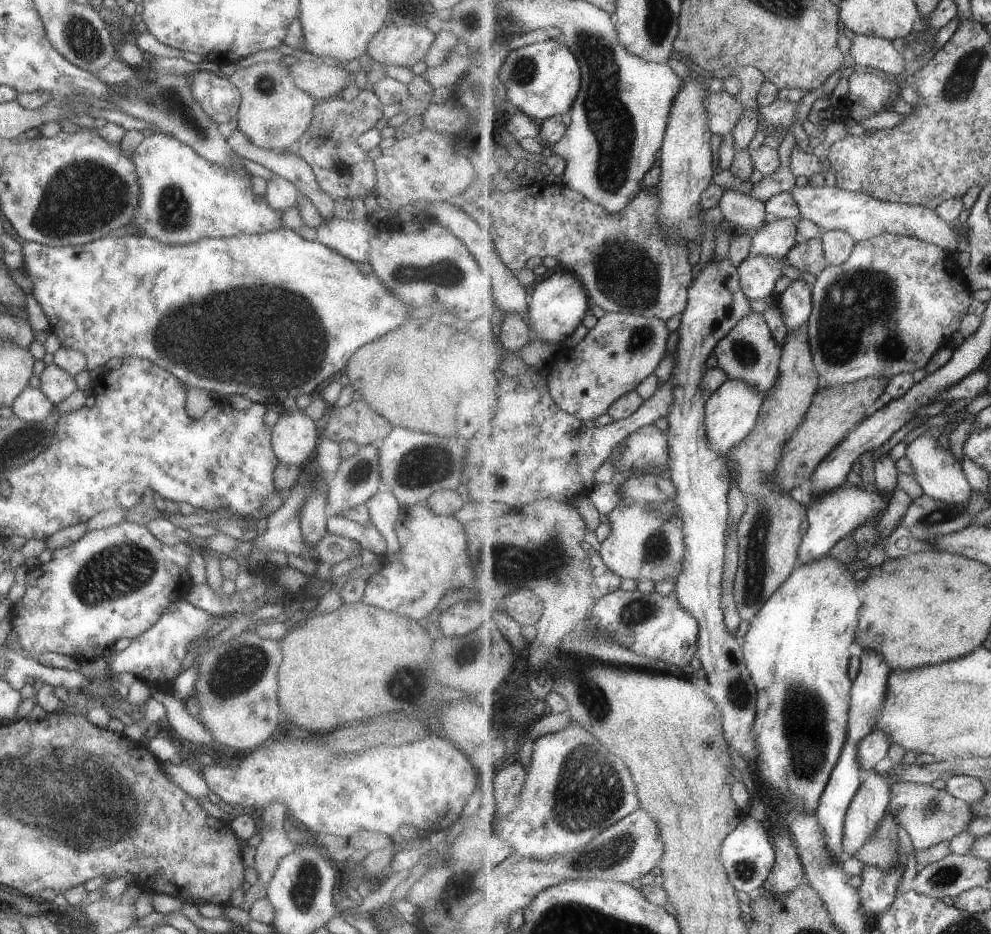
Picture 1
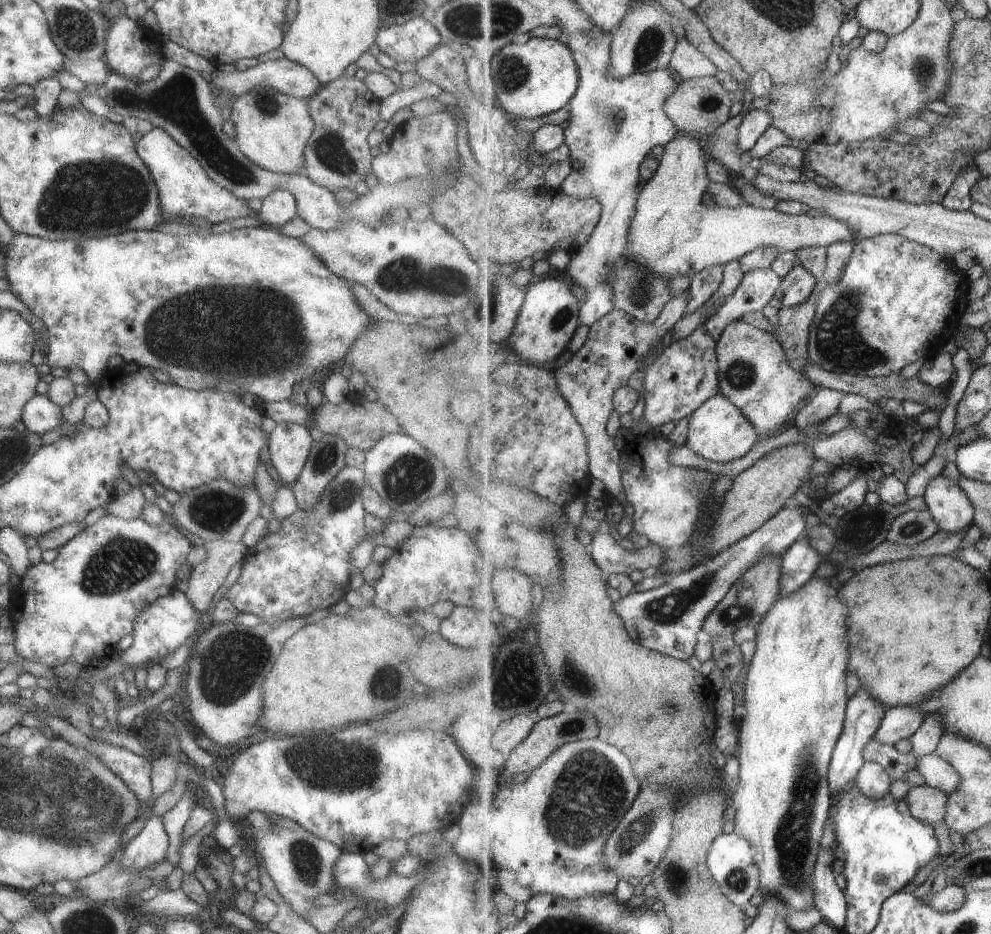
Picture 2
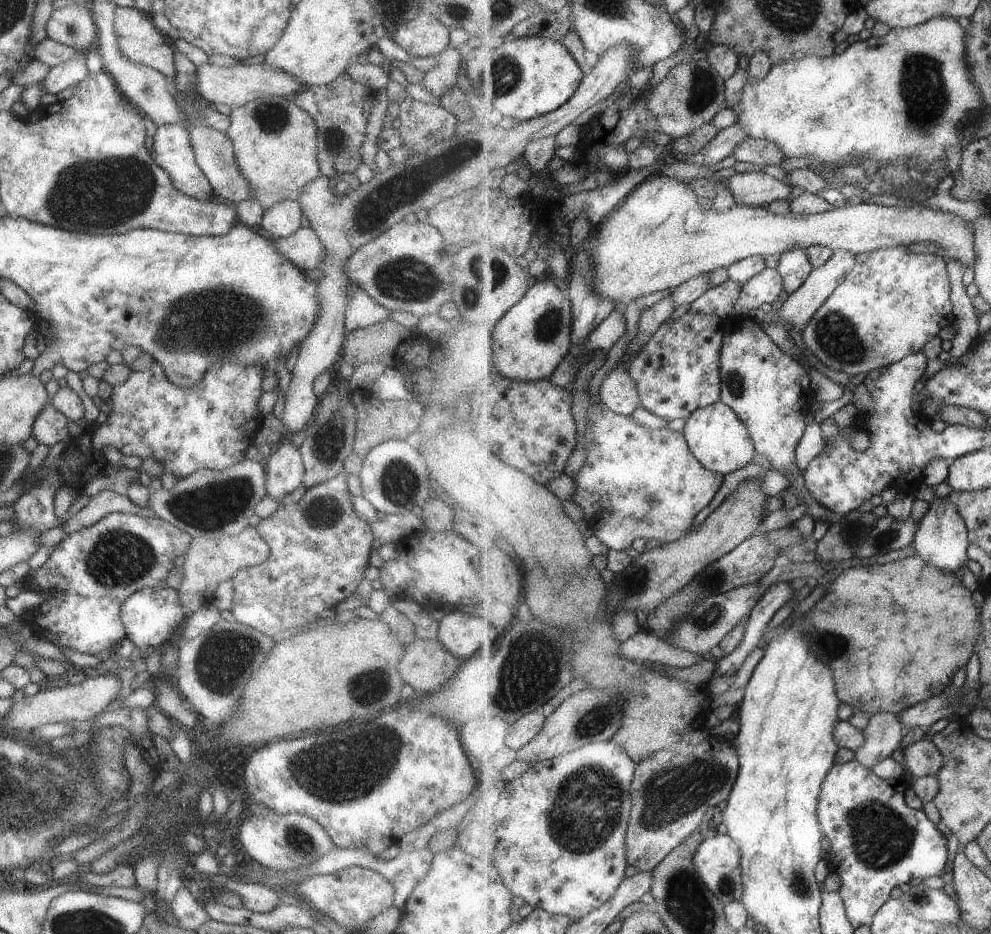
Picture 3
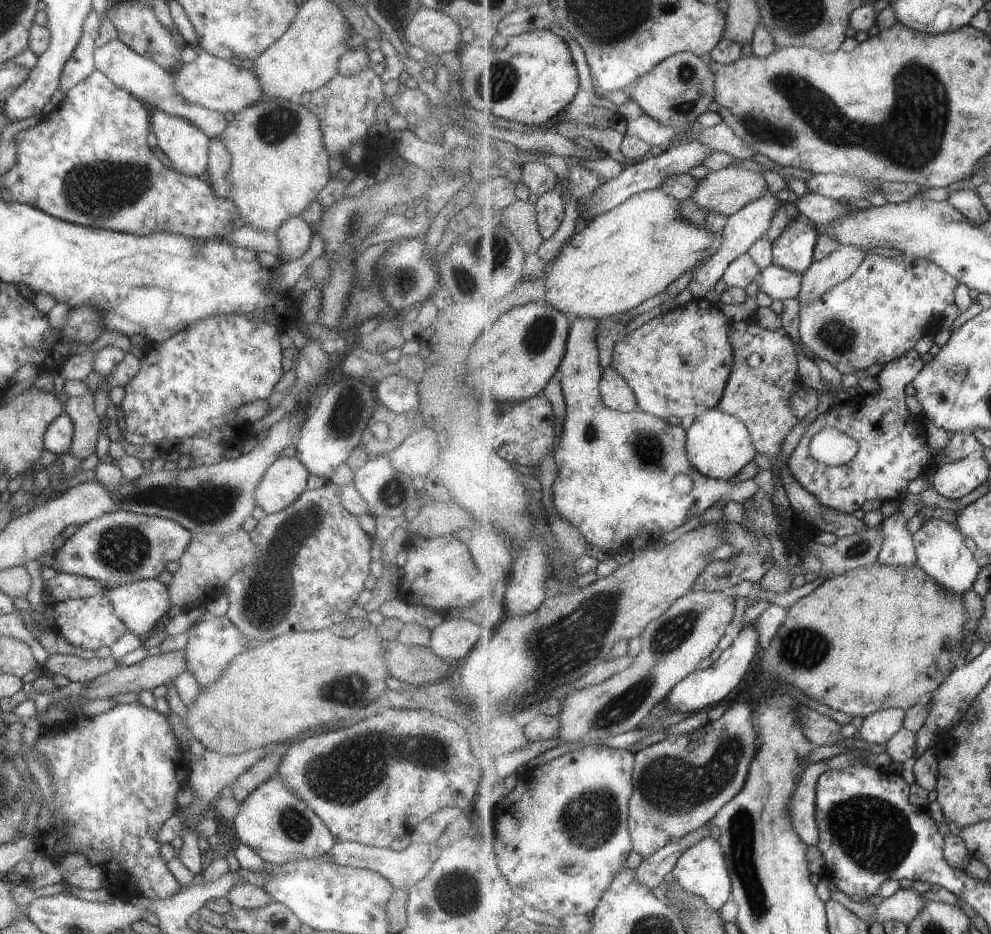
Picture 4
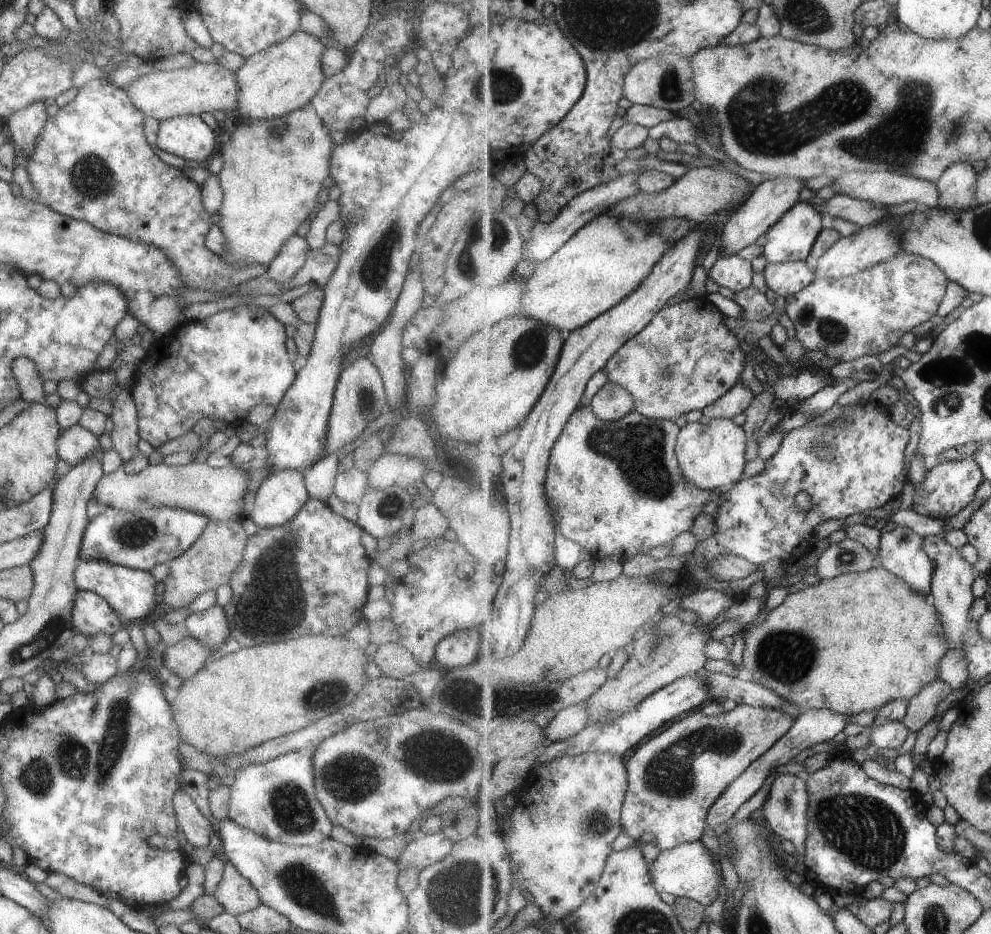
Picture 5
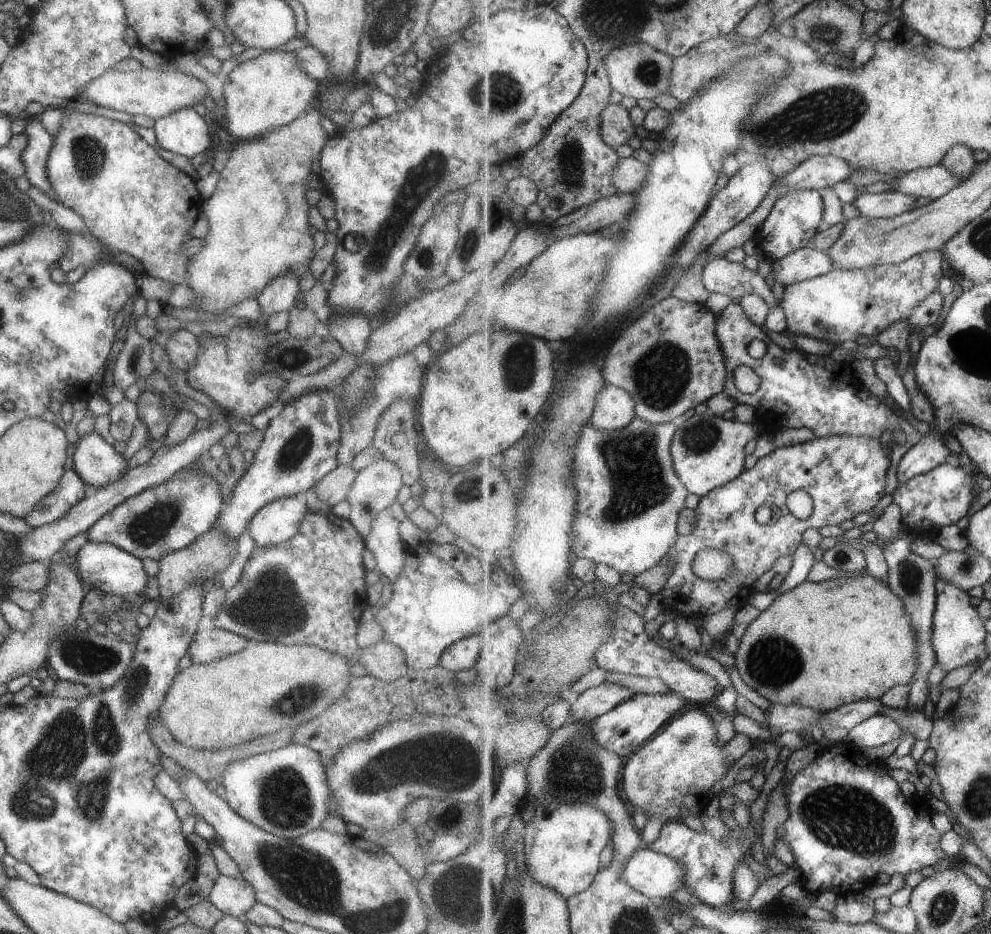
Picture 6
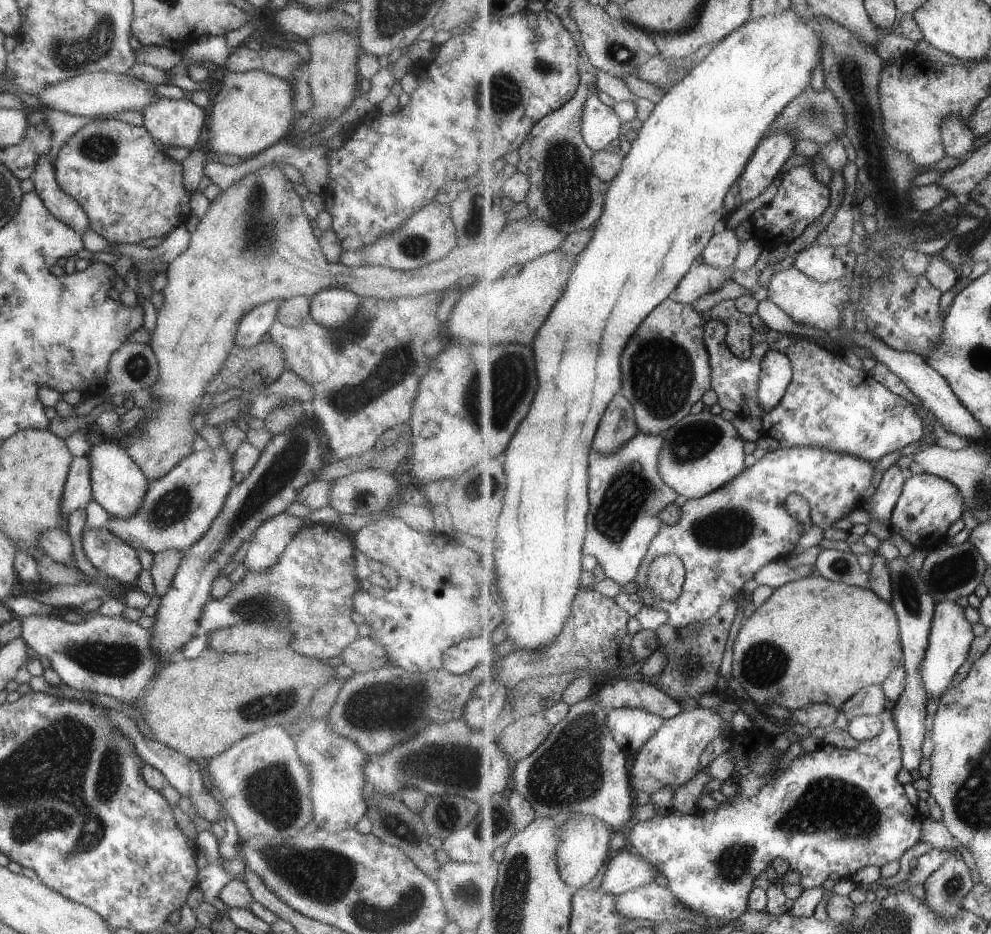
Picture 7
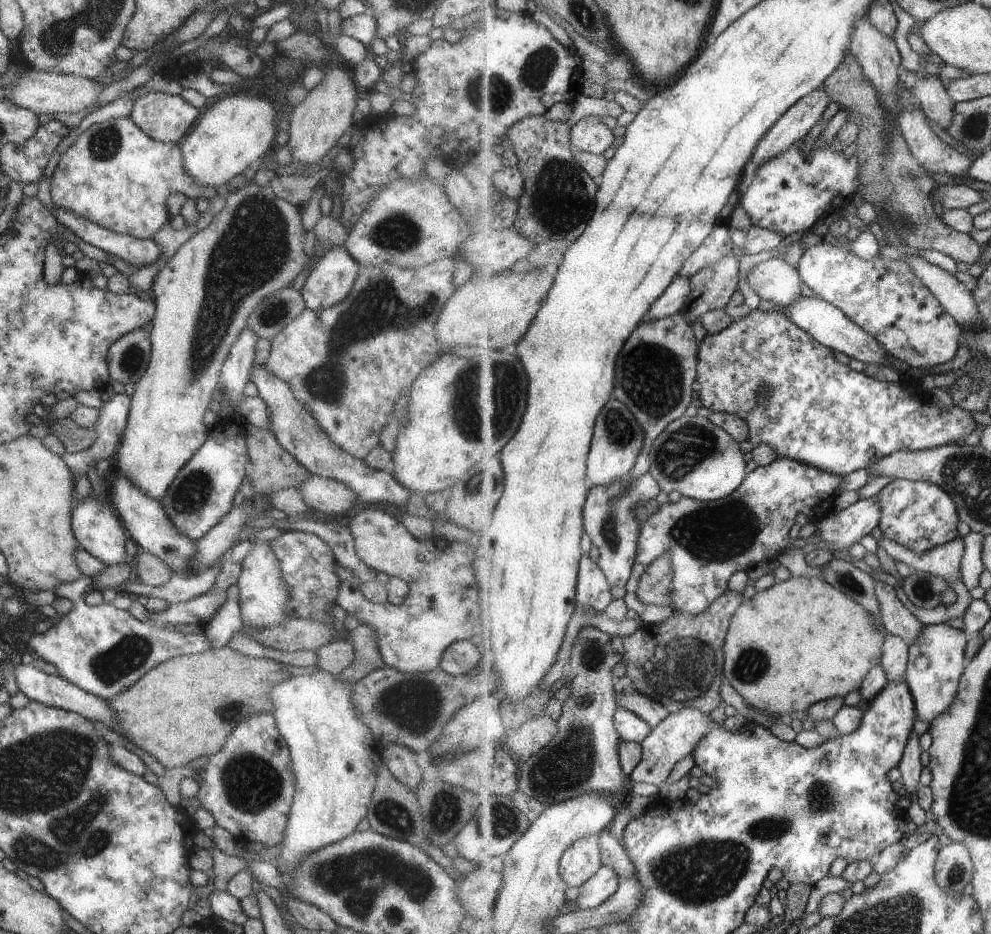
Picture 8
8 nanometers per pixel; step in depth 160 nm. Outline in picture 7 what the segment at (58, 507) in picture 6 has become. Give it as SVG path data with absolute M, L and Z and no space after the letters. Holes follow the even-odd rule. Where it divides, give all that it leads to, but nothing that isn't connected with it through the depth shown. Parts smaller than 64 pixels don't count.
M85 454L72 457L60 496L60 514L64 518L77 508L84 509L93 500L89 469L90 464Z

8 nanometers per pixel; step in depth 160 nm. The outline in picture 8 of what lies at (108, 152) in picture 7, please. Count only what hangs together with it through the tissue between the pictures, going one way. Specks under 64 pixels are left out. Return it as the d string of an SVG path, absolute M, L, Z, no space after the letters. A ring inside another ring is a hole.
M117 117L90 125L59 155L50 176L50 199L55 207L74 212L110 231L138 239L151 240L157 229L169 222L171 217L165 208L165 200L171 192L182 192L196 200L209 200L216 195L215 187L198 185L188 177L178 144L149 138L129 117Z

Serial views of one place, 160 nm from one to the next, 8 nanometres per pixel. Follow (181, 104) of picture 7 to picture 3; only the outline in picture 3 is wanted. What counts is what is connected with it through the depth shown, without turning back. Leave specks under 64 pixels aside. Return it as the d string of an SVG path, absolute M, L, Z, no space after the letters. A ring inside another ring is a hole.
M177 123L157 125L155 133L152 136L152 141L151 158L153 162L167 174L171 181L171 186L175 188L175 190L178 190L185 196L199 200L209 201L216 199L208 180L205 178L202 170L195 164L188 132L184 126Z

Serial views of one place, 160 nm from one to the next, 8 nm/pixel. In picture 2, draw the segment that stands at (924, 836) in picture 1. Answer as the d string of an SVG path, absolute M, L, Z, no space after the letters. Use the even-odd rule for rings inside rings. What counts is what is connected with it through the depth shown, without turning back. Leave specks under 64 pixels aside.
M928 784L910 786L905 799L909 806L908 813L915 818L933 826L945 821L950 800L946 792L930 787Z

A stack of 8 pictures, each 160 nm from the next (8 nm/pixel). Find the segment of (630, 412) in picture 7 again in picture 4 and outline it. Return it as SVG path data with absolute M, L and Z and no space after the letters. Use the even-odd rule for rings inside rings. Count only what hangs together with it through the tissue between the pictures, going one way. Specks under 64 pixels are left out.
M613 366L602 372L600 393L603 402L614 411L630 413L639 408L635 391L627 379Z

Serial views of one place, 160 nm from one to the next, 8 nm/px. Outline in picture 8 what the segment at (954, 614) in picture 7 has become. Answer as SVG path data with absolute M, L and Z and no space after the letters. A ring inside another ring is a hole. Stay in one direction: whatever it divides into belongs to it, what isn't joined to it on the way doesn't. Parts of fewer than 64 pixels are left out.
M947 621L924 625L921 634L910 644L910 661L906 681L914 695L914 703L918 718L933 722L938 716L945 714L958 697L958 688L962 681L965 666L965 646L969 635L965 631L955 629ZM919 658L929 658L926 668L915 666Z

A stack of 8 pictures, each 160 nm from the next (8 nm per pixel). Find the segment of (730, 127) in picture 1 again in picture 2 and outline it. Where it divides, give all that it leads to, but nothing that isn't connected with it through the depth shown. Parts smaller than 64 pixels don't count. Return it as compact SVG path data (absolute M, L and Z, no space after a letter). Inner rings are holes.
M716 76L684 79L666 102L666 111L679 129L691 131L707 140L708 136L716 134L717 130L732 119L731 106L735 102L735 95Z

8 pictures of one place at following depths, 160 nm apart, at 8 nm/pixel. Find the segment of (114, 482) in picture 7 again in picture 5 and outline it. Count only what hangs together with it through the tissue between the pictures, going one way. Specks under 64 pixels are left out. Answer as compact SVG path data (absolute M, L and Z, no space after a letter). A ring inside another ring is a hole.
M77 423L65 428L65 430L60 430L57 435L56 453L58 459L63 460L69 466L73 466L77 461L95 451L100 451L98 436L81 428Z

